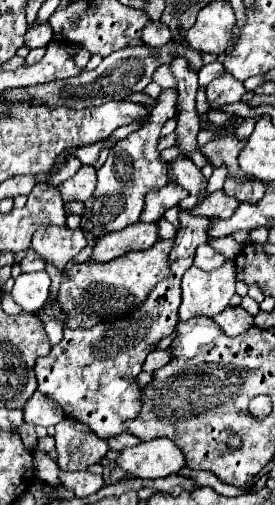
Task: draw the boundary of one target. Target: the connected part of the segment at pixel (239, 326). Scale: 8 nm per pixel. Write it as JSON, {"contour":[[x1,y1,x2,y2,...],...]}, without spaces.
{"contour":[[227,306,219,316,215,316,213,320,221,326,221,330,227,336,237,336,243,334,247,328,253,326,253,318,245,308,241,306]]}

